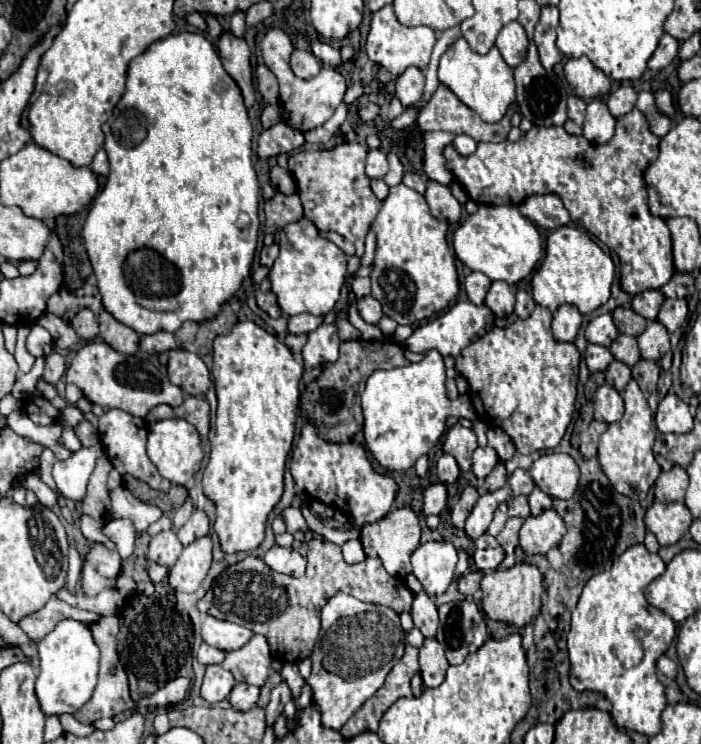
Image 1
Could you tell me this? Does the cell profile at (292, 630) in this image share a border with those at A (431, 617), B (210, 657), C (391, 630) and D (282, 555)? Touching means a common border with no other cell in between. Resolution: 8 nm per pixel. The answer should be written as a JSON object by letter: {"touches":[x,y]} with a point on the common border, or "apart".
{"A":{"touches":[411,603]},"B":"apart","C":{"touches":[355,598]},"D":{"touches":[285,573]}}

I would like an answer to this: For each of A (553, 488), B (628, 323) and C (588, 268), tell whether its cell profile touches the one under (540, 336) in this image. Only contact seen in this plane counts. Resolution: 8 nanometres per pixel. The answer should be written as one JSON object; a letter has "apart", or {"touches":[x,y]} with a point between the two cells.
{"A":{"touches":[543,451]},"B":"apart","C":{"touches":[545,307]}}

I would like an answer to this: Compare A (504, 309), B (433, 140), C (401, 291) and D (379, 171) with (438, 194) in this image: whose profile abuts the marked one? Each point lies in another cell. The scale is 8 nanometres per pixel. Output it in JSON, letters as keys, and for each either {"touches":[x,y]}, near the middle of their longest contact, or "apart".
{"A":"apart","B":{"touches":[437,181]},"C":{"touches":[432,214]},"D":"apart"}

